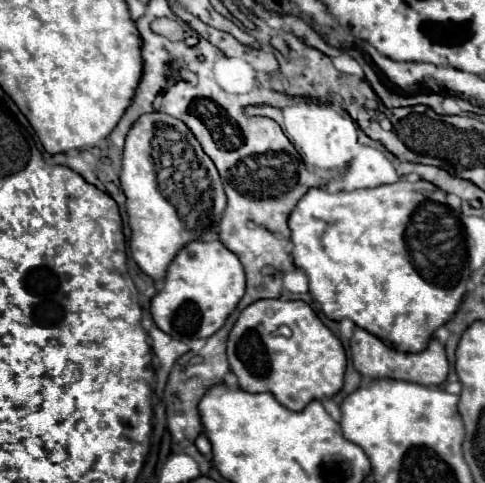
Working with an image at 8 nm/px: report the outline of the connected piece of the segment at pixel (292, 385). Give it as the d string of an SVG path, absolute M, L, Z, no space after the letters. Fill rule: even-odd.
M259 299L241 311L229 333L227 357L241 389L249 393L271 391L279 403L293 411L301 411L313 399L333 397L343 387L347 363L341 341L323 325L317 313L305 301L283 299ZM281 325L291 329L289 349L271 351L261 341L261 333L275 331Z

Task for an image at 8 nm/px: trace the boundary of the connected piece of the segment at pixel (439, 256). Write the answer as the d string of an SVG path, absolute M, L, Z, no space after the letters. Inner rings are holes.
M397 181L397 183L389 183L389 185L379 185L379 187L371 187L371 189L355 189L355 191L339 191L339 193L329 193L323 187L313 187L309 189L309 193L305 193L305 197L301 197L301 201L295 205L293 213L289 215L289 229L291 229L291 243L293 243L293 261L297 267L301 267L307 277L309 277L309 293L313 295L313 299L321 305L323 313L333 319L333 321L341 321L341 319L351 319L357 327L373 333L375 337L381 337L381 341L385 341L385 345L397 349L397 351L405 351L405 353L419 353L427 347L429 339L433 337L435 329L445 325L451 315L457 311L457 307L461 305L465 293L467 293L467 281L469 281L469 257L467 257L467 245L465 245L465 229L461 223L459 213L455 213L447 201L445 201L445 193L435 187L429 181Z

